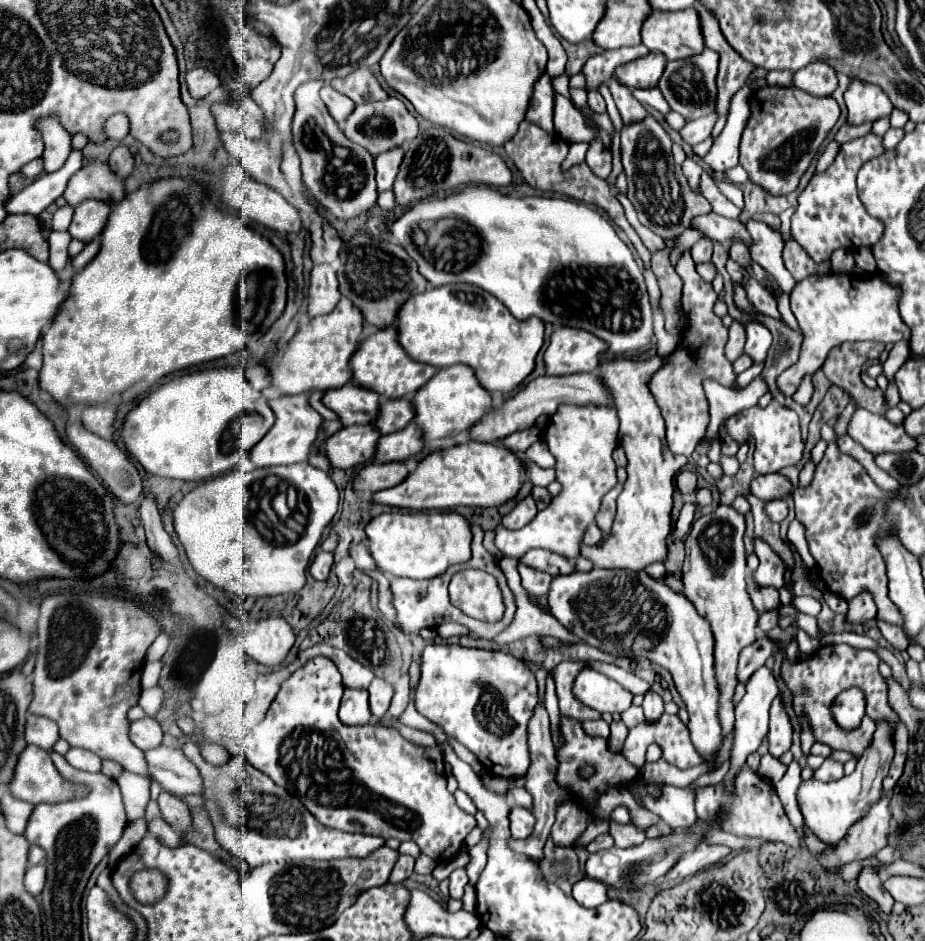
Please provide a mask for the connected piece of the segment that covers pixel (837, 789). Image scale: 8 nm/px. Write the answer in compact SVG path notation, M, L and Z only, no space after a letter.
M880 721L876 723L876 731L872 737L872 743L868 747L868 751L864 751L864 755L860 757L856 771L852 775L846 775L838 781L830 781L830 783L822 783L816 779L808 779L802 781L800 791L798 791L798 803L800 803L800 811L804 815L806 825L824 841L830 845L836 845L846 831L858 821L862 819L868 809L882 797L882 779L888 775L892 757L894 757L894 743L892 743L892 731L894 727L888 721Z

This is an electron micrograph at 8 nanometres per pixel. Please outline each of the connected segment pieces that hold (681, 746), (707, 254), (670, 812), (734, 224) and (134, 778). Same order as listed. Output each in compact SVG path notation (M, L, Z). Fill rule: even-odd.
M662 715L660 721L656 723L640 723L636 727L630 729L628 737L626 737L626 743L624 743L624 749L622 749L622 755L628 757L628 763L632 763L636 769L642 769L644 765L644 759L646 759L646 749L648 745L656 743L660 749L662 749L662 759L668 761L670 765L676 765L680 769L690 769L694 765L700 765L702 757L696 753L692 741L690 741L690 733L688 733L688 727L674 715Z
M708 239L698 241L690 249L690 255L692 255L694 263L710 263L710 257L712 257L712 241L708 241Z
M640 783L640 797L644 799L648 811L656 813L660 819L664 819L666 825L670 825L674 831L686 831L692 829L698 821L694 813L695 793L678 789L670 784L662 784L661 795L658 799L652 799L646 793L646 783Z
M706 213L706 215L698 215L692 223L694 227L698 227L700 231L704 231L708 237L716 239L716 241L732 241L732 243L752 243L750 233L746 231L746 227L738 221L730 221L720 217L718 213Z
M124 771L116 781L122 789L124 809L126 809L128 821L142 819L144 817L144 807L150 801L150 781L140 777L140 775L134 775L130 771Z

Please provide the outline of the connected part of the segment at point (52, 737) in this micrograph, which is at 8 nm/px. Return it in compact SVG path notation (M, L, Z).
M28 715L28 721L26 721L26 743L28 745L38 745L50 751L58 739L60 739L58 727L56 723L52 723L52 719Z

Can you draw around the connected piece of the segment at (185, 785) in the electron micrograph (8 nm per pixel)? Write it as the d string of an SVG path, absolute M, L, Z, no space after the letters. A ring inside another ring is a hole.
M154 747L144 753L148 763L148 773L154 777L166 791L174 795L200 793L202 779L198 769L184 757L180 749L174 747Z

